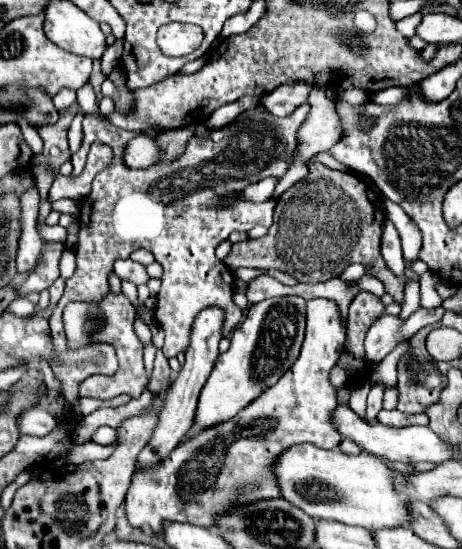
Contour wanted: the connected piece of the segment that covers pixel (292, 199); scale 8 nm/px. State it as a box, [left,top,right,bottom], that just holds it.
[226,162,410,304]

